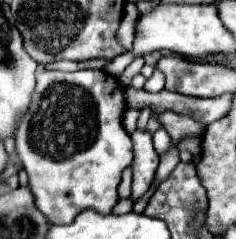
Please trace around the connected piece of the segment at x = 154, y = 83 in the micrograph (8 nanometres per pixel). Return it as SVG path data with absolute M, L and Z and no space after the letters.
M155 70L153 72L153 76L147 80L147 84L145 84L145 90L149 90L149 92L159 92L159 90L163 90L165 88L165 78L163 78L163 74L159 72L159 70Z

